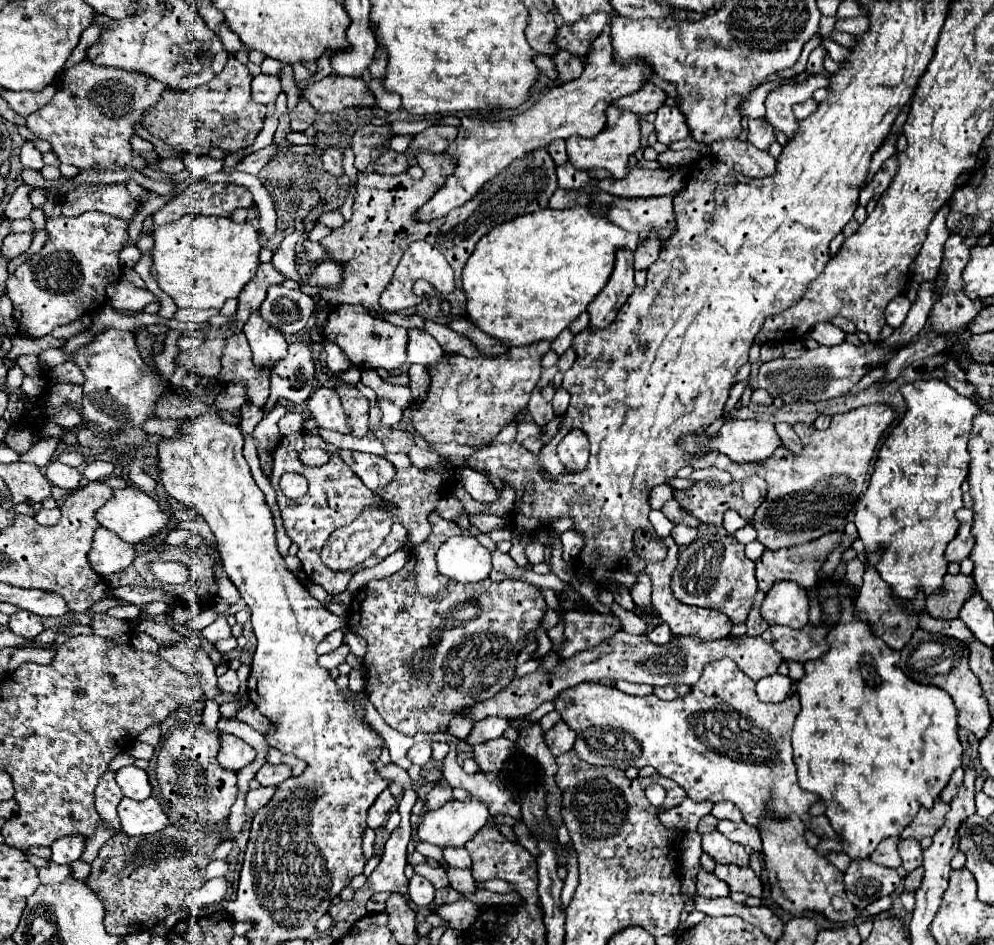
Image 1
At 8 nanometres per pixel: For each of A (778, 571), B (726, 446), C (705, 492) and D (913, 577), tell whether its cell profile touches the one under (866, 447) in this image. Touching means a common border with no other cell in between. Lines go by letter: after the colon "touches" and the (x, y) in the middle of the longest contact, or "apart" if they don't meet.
A: touches (803, 543)
B: touches (770, 456)
C: touches (764, 496)
D: touches (858, 502)

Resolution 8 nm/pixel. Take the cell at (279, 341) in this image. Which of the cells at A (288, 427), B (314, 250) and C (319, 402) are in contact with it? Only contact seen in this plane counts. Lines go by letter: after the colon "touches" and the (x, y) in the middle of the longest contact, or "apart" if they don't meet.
A: apart
B: apart
C: apart

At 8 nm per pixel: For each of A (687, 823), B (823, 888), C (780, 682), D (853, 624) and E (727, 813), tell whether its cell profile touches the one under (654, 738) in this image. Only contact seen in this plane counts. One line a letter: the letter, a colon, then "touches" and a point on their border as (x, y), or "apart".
A: touches (700, 800)
B: touches (783, 818)
C: touches (764, 701)
D: touches (807, 790)
E: touches (734, 804)

